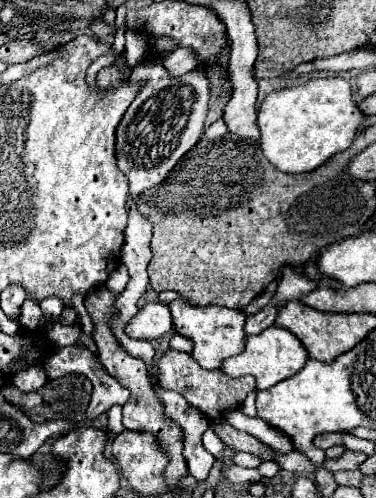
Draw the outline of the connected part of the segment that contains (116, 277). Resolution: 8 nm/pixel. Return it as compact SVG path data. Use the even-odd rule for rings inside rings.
M120 266L116 272L112 272L112 276L108 278L108 284L106 284L106 288L108 288L108 292L112 294L112 296L118 296L122 290L124 290L124 286L128 284L128 270L124 268L124 266Z

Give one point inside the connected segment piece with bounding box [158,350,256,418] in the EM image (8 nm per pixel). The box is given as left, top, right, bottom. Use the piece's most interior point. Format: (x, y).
(211, 391)

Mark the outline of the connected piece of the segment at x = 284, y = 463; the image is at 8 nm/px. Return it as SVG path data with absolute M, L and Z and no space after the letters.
M272 450L272 456L274 460L280 464L282 470L290 470L290 472L314 472L314 466L312 462L302 454L302 452L278 452L278 450Z

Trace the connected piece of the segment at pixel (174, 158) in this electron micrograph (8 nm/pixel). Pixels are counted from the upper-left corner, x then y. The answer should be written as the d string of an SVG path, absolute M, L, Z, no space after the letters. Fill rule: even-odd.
M146 60L132 68L132 78L144 78L146 84L116 130L118 168L130 182L132 198L142 194L146 188L160 184L178 160L200 140L212 98L210 74L212 68L202 66L182 78L174 78L168 74L162 60Z

